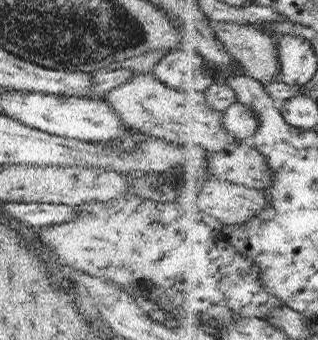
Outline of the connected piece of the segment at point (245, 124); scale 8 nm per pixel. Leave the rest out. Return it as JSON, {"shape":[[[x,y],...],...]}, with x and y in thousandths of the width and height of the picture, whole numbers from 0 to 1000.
{"shape":[[[745,300],[708,326],[708,382],[730,403],[755,406],[764,418],[783,418],[789,406],[808,397],[821,362],[805,324],[780,318],[774,306]]]}

